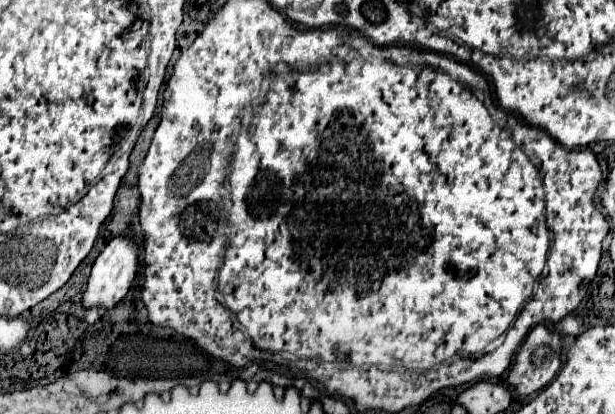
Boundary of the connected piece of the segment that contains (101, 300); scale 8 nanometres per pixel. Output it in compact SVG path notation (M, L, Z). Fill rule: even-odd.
M129 237L111 239L93 263L87 287L83 291L83 307L85 309L101 307L105 311L117 307L123 301L123 297L127 295L127 291L135 279L135 273L137 273L137 245L135 245L135 241L131 241Z

